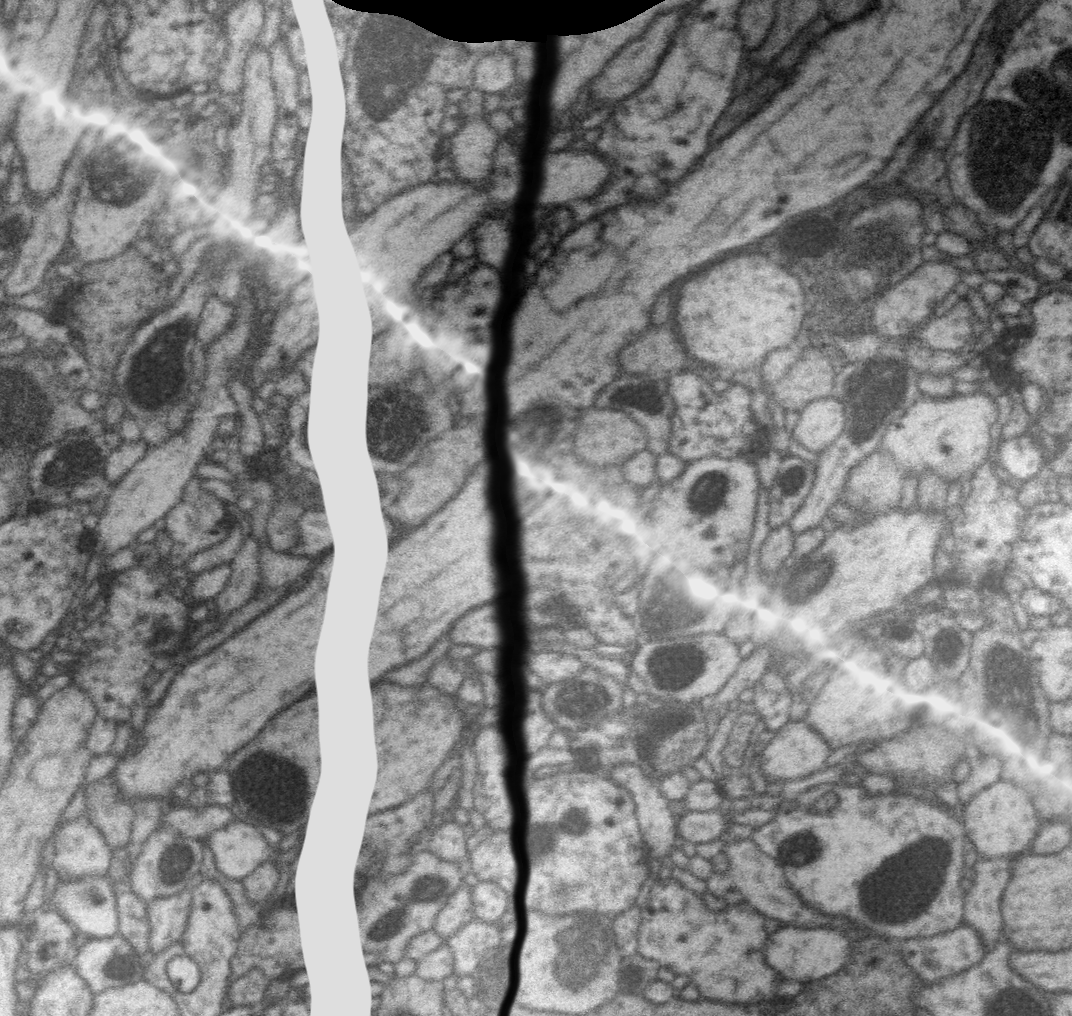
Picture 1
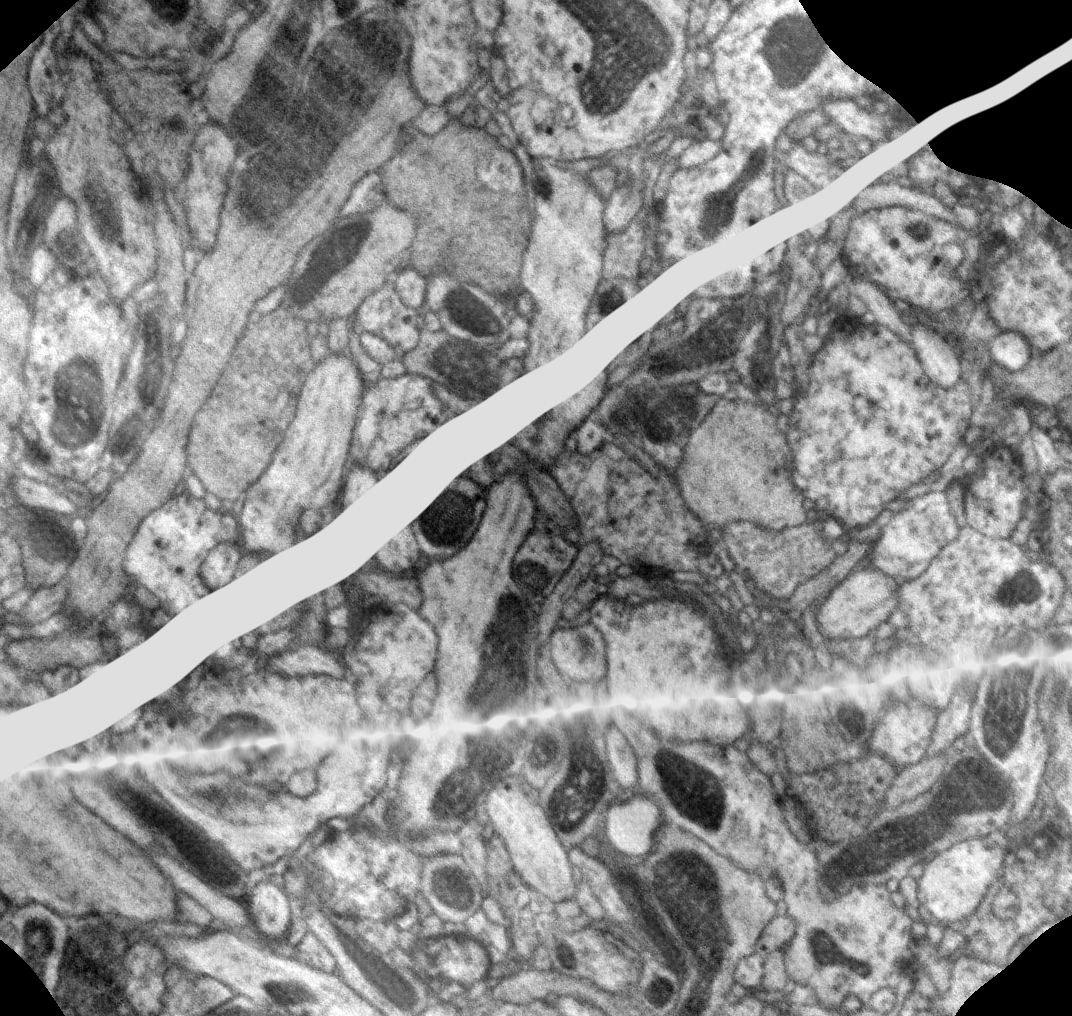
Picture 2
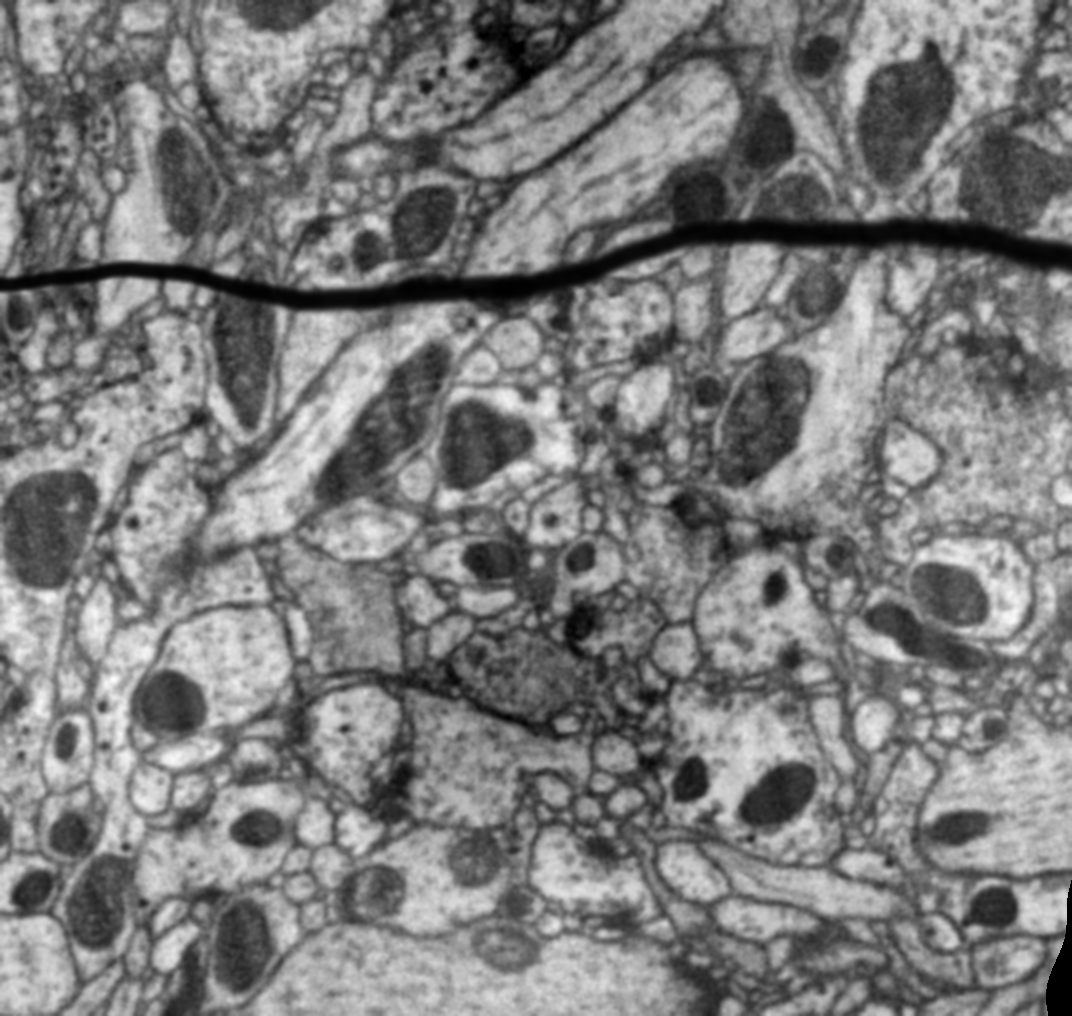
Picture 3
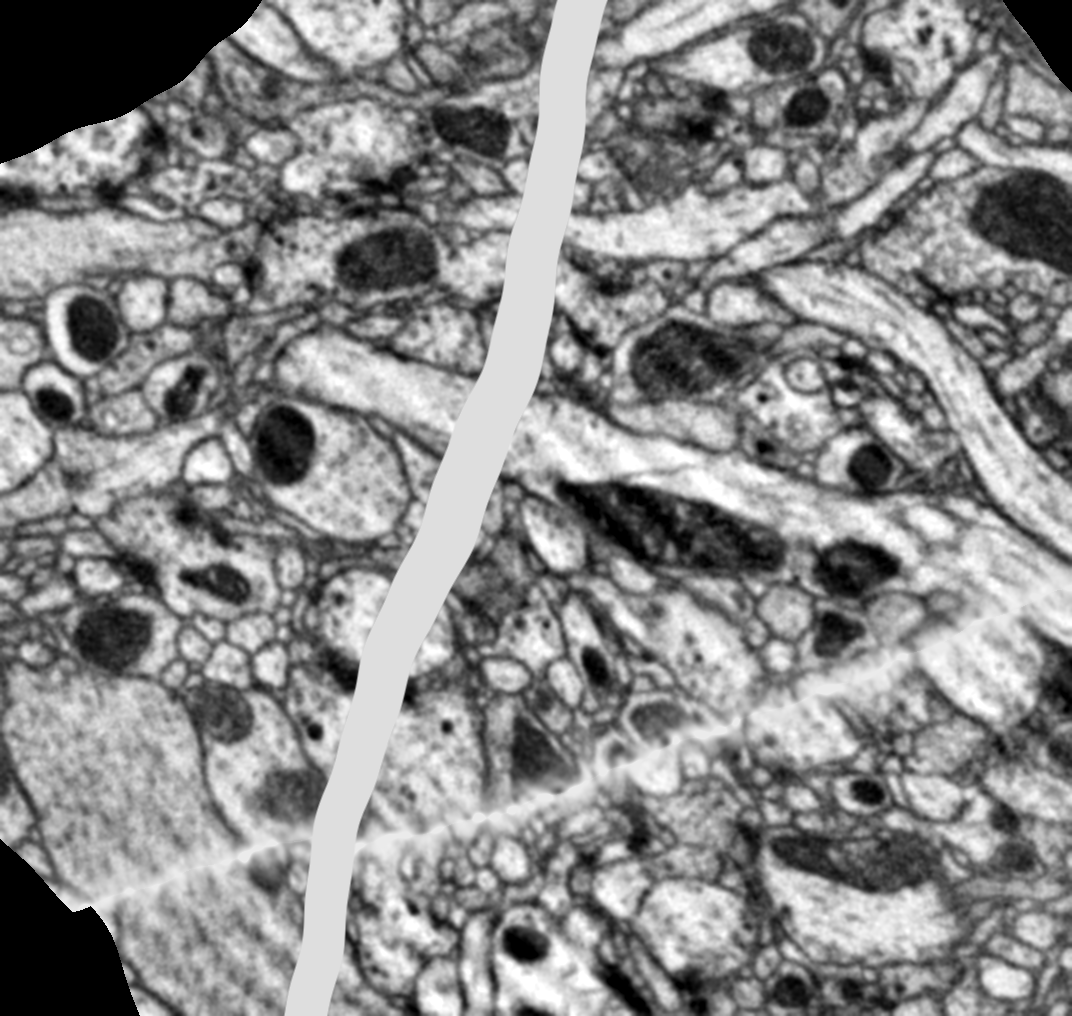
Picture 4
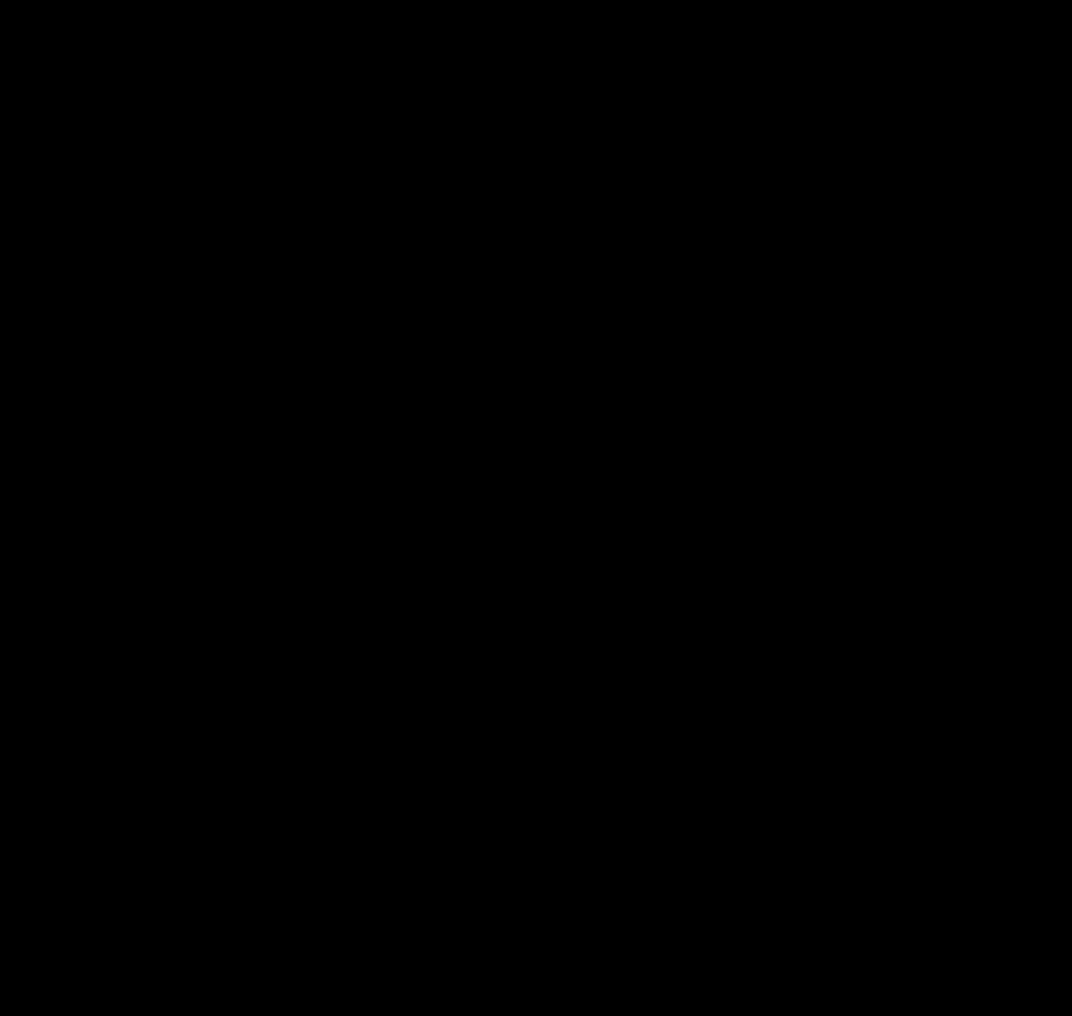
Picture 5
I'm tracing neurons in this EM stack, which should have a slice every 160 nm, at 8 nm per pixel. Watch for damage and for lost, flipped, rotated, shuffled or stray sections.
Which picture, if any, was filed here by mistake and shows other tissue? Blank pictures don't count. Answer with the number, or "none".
2

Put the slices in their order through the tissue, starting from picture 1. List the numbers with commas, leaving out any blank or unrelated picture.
1, 4, 3

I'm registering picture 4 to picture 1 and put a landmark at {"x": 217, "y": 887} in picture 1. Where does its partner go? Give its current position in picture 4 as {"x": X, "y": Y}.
{"x": 165, "y": 453}

